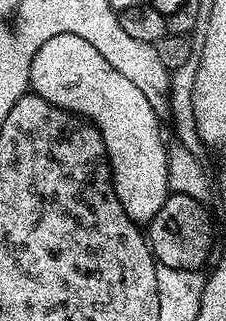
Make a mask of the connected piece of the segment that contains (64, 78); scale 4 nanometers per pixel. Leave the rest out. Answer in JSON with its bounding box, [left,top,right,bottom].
[29,35,170,223]

